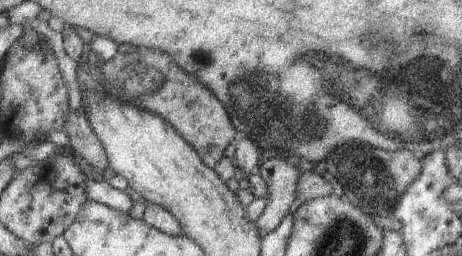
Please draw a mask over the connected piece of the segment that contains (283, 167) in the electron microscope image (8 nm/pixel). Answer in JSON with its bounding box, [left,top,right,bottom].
[256,157,300,236]

